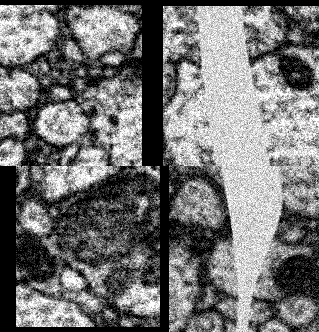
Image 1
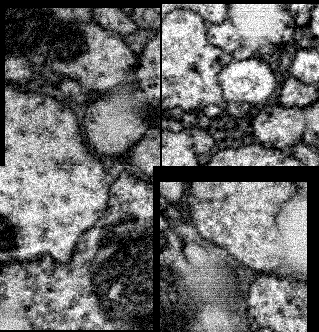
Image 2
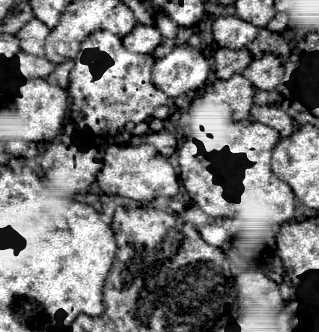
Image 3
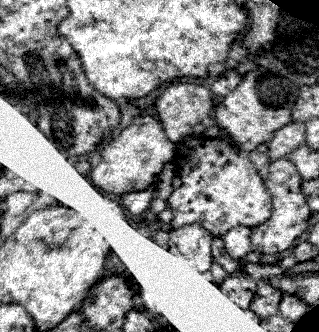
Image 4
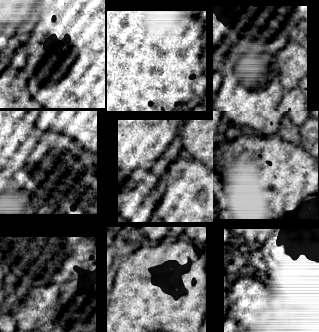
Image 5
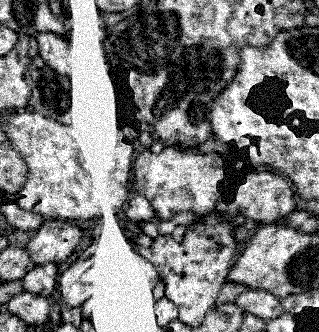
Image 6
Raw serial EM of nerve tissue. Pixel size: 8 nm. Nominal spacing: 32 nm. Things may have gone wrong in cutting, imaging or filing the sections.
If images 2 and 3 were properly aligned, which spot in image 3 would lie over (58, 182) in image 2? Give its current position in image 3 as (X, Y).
(61, 243)

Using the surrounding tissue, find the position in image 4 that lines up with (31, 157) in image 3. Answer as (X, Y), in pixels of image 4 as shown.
(214, 85)

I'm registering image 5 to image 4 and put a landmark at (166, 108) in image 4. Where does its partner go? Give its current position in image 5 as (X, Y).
(193, 146)

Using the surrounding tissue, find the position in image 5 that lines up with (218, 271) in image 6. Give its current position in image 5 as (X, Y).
(269, 147)

